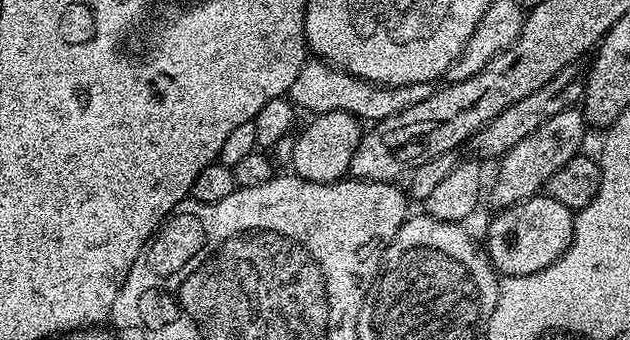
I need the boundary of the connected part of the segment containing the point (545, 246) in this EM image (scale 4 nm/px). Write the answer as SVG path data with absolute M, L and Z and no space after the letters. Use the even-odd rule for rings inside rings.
M536 195L529 197L525 201L520 201L517 205L508 205L498 210L499 214L491 221L491 226L487 229L487 245L485 241L485 252L491 259L492 265L503 277L516 277L517 275L533 275L537 271L541 271L545 267L549 267L557 259L561 259L561 255L571 246L571 240L575 237L575 213L569 207L565 207L565 203L557 203L557 199L546 195Z

